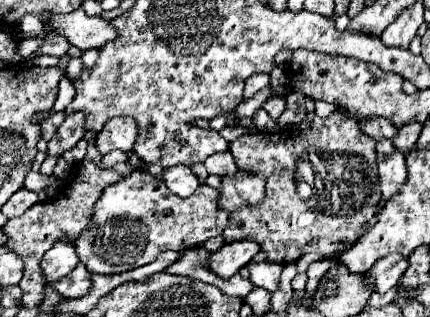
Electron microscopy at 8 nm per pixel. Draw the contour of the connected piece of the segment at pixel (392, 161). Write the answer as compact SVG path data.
M382 139L376 145L376 153L382 197L388 201L400 191L400 185L406 181L406 157L388 139Z

